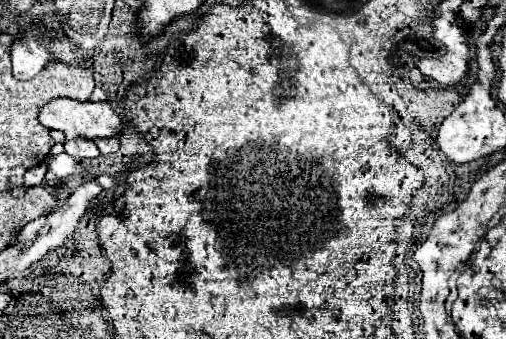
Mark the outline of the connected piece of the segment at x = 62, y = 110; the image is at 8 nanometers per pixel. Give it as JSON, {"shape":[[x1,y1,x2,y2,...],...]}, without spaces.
{"shape":[[52,99,40,111,40,123,48,129,60,129,66,139,72,137,112,137,120,133,120,117,104,103,78,99]]}

